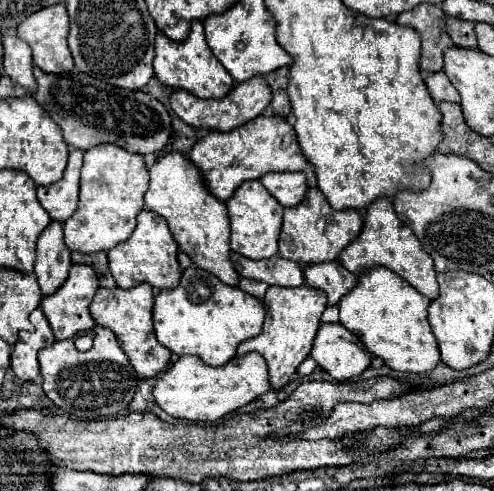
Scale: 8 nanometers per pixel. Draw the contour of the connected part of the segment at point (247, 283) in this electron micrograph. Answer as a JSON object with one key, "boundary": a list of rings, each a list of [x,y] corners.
{"boundary":[[[240,278],[240,282],[238,282],[238,288],[240,288],[240,290],[244,290],[244,292],[248,292],[248,294],[252,294],[252,296],[256,296],[256,298],[264,298],[268,284],[264,284],[264,282],[260,282],[260,280]]]}

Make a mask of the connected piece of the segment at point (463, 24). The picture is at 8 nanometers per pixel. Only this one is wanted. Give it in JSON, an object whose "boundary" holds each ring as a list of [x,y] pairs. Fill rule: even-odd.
{"boundary":[[[448,18],[446,20],[446,32],[452,38],[452,42],[460,48],[476,48],[476,34],[474,34],[474,22],[462,20],[462,18]]]}

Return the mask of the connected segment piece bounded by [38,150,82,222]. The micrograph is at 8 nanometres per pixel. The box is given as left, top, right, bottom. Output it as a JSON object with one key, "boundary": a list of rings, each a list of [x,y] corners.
{"boundary":[[[70,150],[70,158],[64,170],[64,176],[50,186],[38,188],[38,200],[46,208],[52,220],[64,222],[76,210],[80,168],[82,168],[82,150]]]}

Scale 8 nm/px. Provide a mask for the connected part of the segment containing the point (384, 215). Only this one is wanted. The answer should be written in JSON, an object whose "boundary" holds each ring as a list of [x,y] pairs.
{"boundary":[[[388,198],[374,200],[366,208],[362,232],[356,236],[356,240],[352,240],[342,250],[340,264],[354,274],[360,274],[362,270],[366,270],[370,266],[386,266],[392,272],[396,272],[398,276],[402,276],[406,282],[410,282],[410,286],[414,286],[426,298],[432,300],[438,294],[438,282],[436,282],[436,270],[434,270],[432,258],[422,250],[414,232],[398,220],[398,216],[392,208],[392,200],[388,200]]]}

